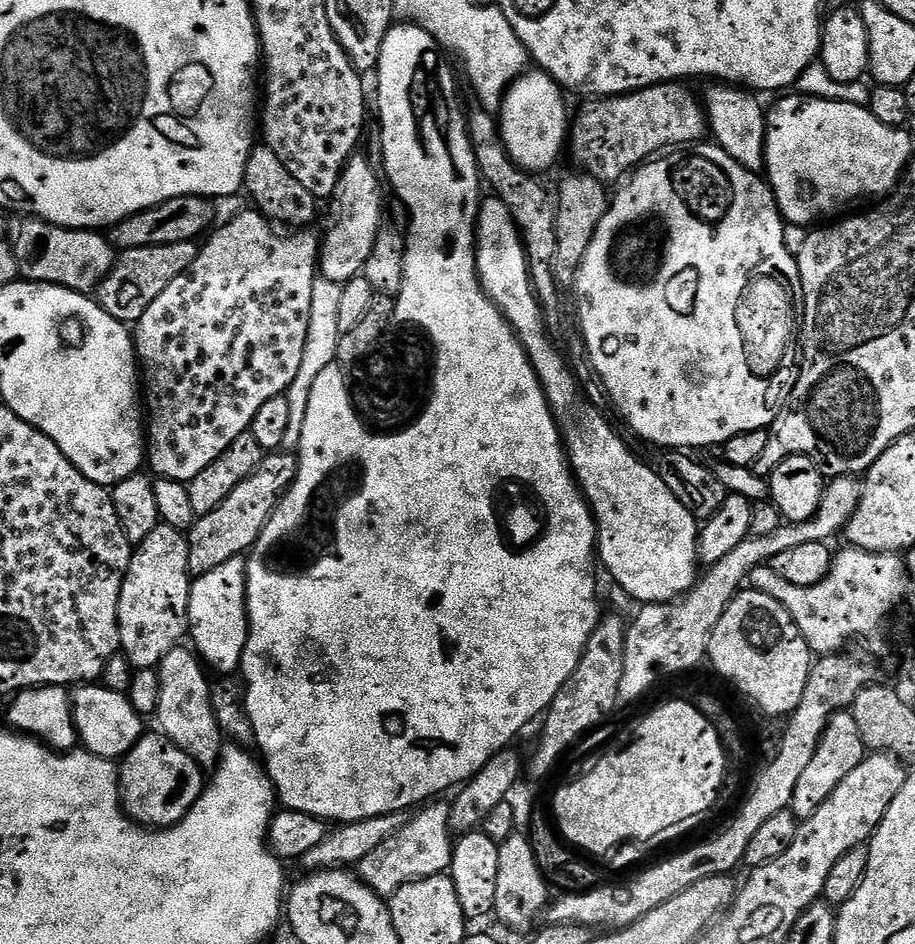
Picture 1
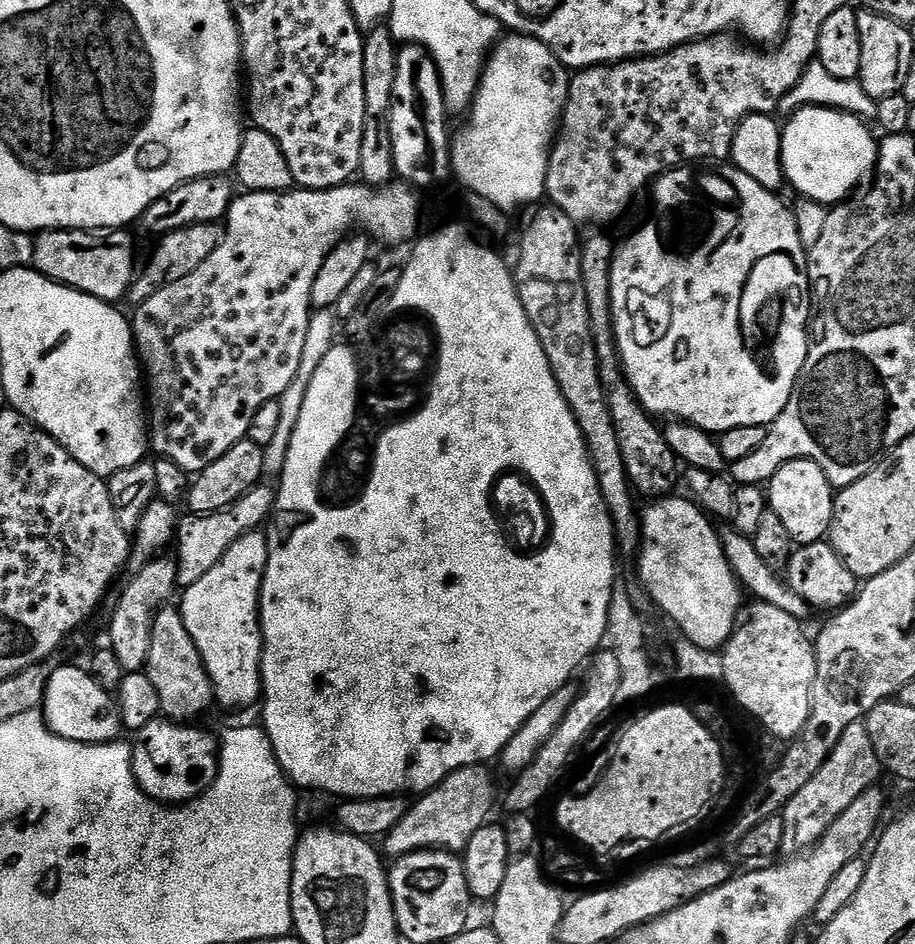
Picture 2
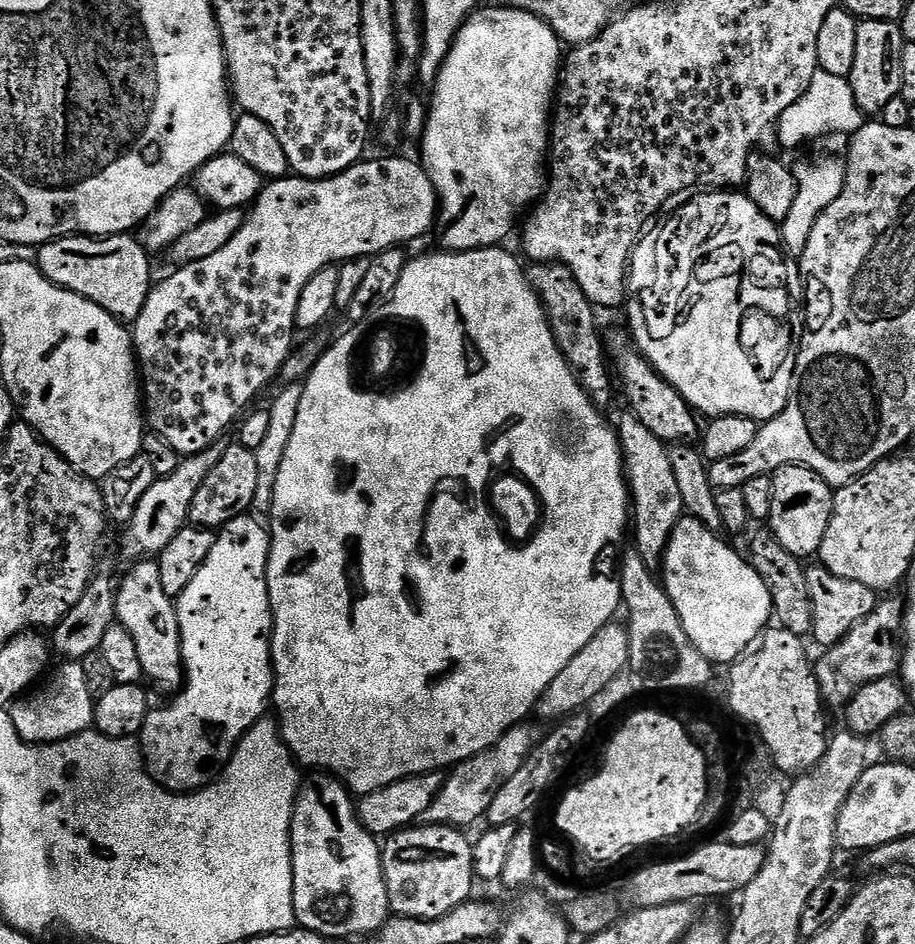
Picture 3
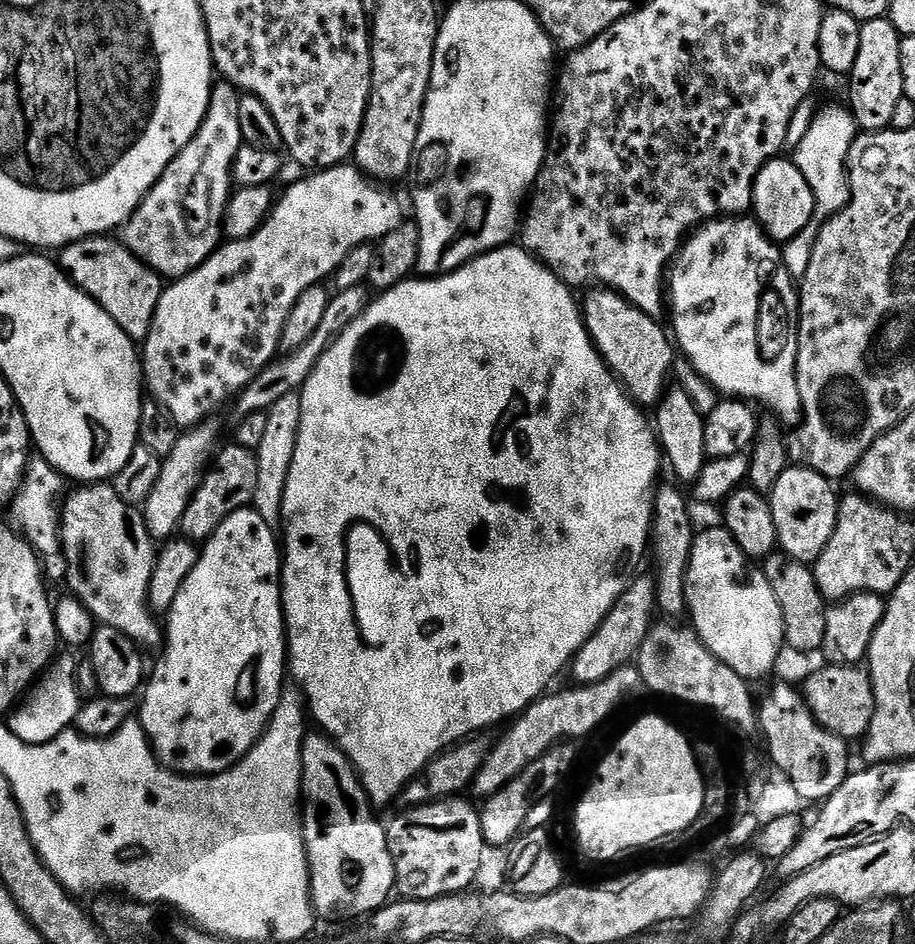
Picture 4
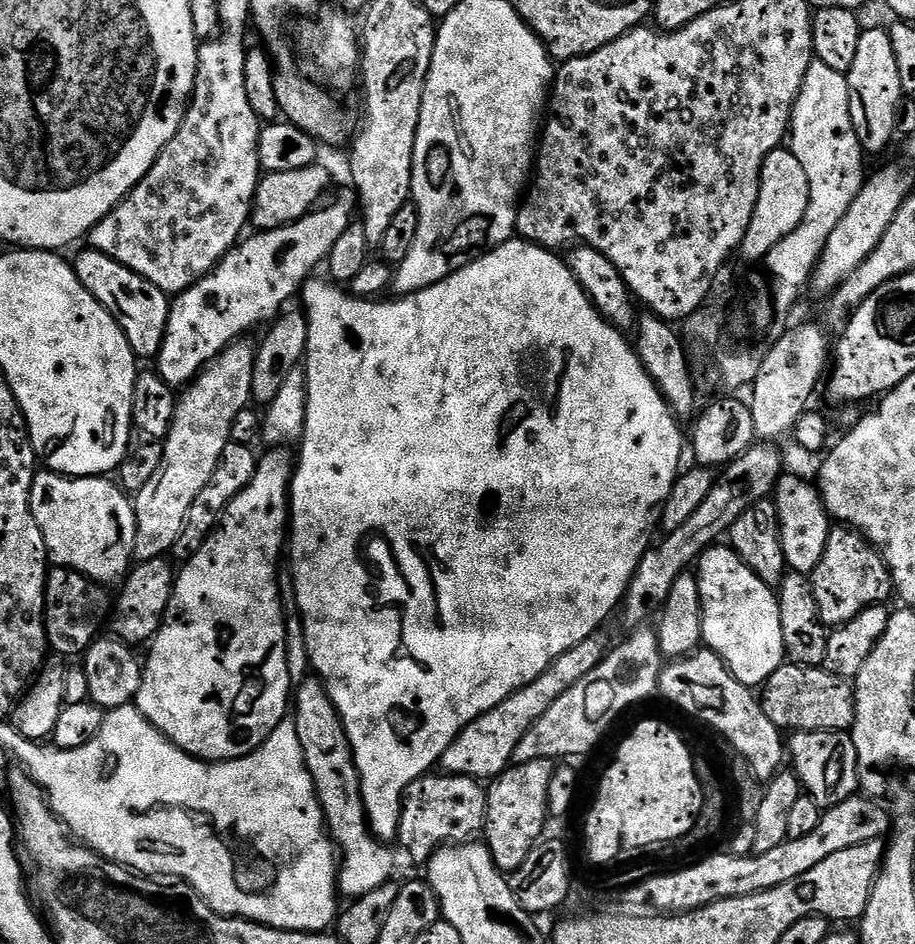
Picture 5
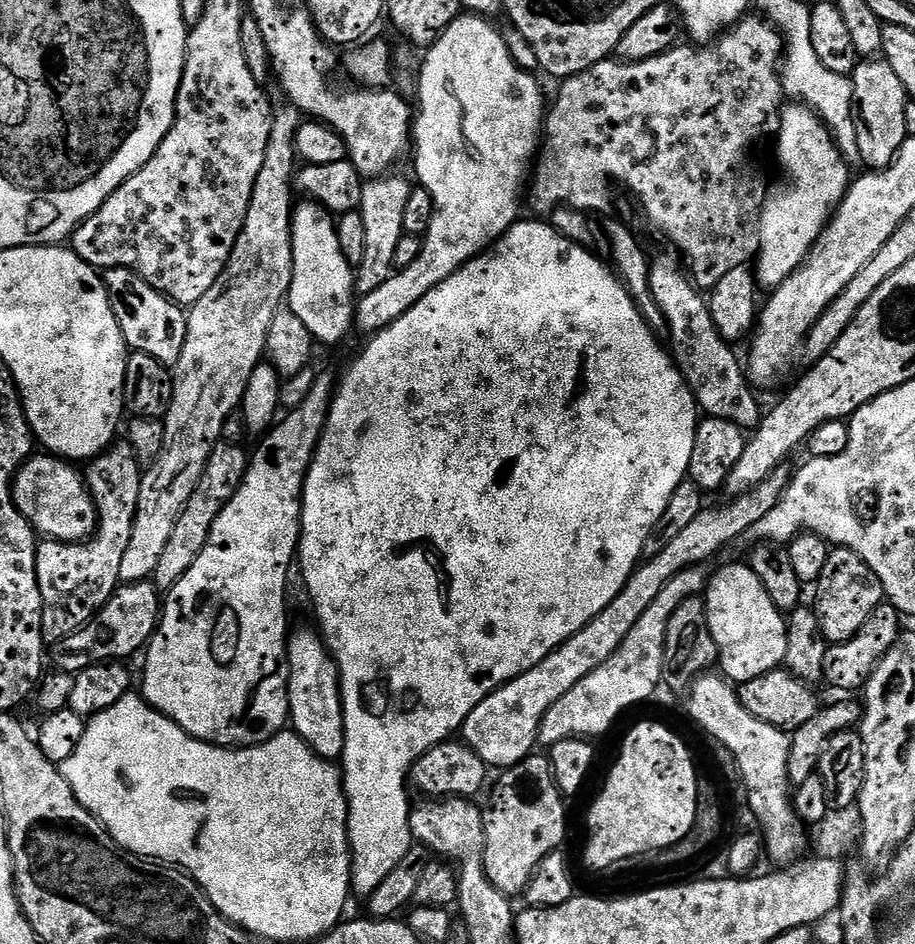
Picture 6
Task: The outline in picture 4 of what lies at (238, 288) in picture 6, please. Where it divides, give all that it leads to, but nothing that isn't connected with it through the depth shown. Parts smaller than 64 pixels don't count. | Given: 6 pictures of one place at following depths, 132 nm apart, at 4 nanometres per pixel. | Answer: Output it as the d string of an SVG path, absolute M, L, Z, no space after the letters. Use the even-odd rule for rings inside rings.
M212 422L197 424L194 428L181 431L176 437L174 450L163 457L158 482L154 482L154 490L150 490L148 499L142 505L144 524L153 541L163 542L177 535L182 514L186 514L186 506L196 493L200 478L209 467L214 456L216 444L216 428Z

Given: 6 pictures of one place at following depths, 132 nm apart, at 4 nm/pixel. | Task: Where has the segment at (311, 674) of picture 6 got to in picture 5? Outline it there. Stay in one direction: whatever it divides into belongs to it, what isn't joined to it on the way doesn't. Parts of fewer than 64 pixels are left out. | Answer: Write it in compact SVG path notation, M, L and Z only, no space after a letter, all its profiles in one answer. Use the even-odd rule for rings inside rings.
M309 678L294 692L294 719L296 737L302 742L306 766L316 787L316 797L324 811L324 823L332 837L339 856L338 888L348 898L365 896L370 890L393 879L392 867L396 860L387 843L376 839L368 827L364 800L360 797L360 772L352 758L352 743L344 729L342 718L319 679Z

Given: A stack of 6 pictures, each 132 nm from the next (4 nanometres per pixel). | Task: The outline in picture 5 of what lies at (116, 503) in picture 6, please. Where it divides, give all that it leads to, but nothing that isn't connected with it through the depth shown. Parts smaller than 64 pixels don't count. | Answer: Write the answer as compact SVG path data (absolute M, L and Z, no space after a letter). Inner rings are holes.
M53 567L48 573L48 581L44 584L44 625L48 635L48 647L57 657L68 656L83 657L88 647L101 635L100 627L105 627L106 617L110 612L110 596L95 580L84 575L83 572L75 572L72 568Z

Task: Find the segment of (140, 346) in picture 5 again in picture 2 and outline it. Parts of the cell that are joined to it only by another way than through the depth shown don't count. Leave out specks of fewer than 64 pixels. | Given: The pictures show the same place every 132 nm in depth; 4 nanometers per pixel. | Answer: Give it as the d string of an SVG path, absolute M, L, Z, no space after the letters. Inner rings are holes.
M49 230L41 232L35 237L35 248L33 250L33 260L35 271L47 276L49 280L54 280L58 284L65 284L67 288L77 288L79 292L85 292L87 296L93 296L99 300L106 300L109 302L123 301L128 295L128 289L131 288L133 279L138 271L138 260L136 264L136 244L128 237L129 233L124 230Z

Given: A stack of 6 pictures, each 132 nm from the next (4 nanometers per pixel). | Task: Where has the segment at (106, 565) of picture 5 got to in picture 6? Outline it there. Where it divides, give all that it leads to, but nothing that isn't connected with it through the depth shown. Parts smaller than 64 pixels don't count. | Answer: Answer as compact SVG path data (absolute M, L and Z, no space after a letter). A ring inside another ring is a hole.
M33 454L12 481L12 497L18 510L32 523L41 537L49 540L79 542L96 530L96 503L88 493L83 475L75 472L69 461L55 454Z

